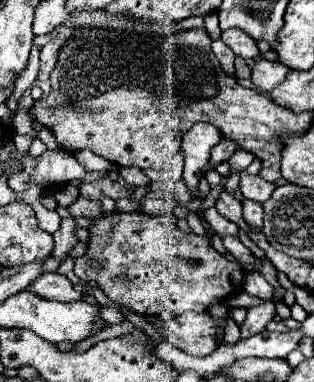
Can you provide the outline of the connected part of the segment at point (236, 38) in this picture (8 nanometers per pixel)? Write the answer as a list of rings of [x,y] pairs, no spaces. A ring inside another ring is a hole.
[[[230,28],[230,30],[224,30],[222,32],[222,40],[232,48],[232,52],[236,56],[242,56],[244,60],[254,60],[260,56],[258,48],[256,48],[256,42],[242,30],[238,28]]]

